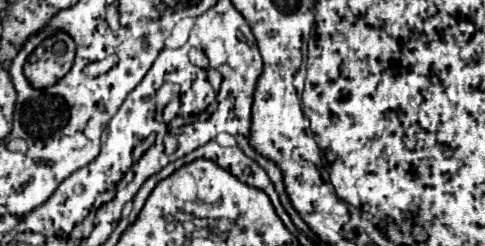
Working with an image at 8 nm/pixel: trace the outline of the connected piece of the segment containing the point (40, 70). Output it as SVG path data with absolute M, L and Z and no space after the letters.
M66 33L42 41L26 59L24 75L34 89L48 89L58 83L74 63L74 41Z

